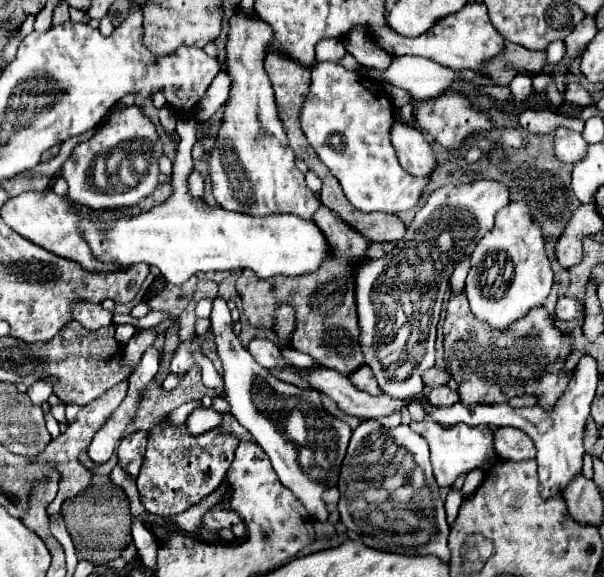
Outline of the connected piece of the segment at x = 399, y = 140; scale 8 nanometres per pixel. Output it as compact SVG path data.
M394 123L392 125L392 145L396 149L396 157L400 165L404 167L404 171L414 177L426 177L438 165L430 143L412 125Z

